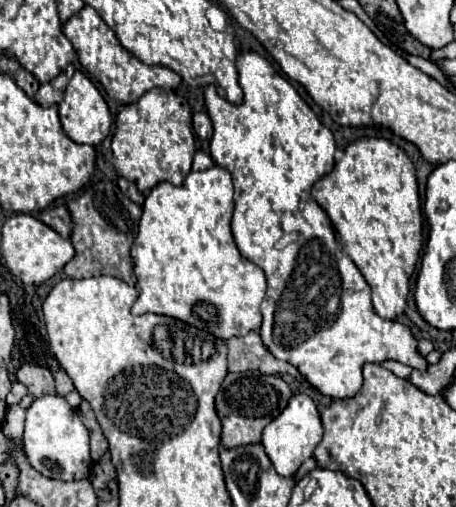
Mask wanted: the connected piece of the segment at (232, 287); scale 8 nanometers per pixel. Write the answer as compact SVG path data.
M218 165L206 171L192 171L180 187L174 187L172 183L158 183L148 193L144 201L144 213L140 219L136 245L132 245L134 273L140 291L136 303L132 305L132 315L168 315L202 331L208 331L222 341L234 335L246 335L248 331L260 329L260 303L266 295L266 277L256 263L240 255L234 243L230 231L230 219L234 211L232 195L232 177L226 169Z

